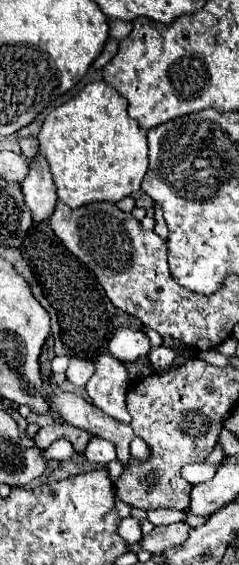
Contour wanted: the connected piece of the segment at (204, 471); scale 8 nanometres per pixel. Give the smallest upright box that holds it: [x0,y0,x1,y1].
[181,463,217,485]

